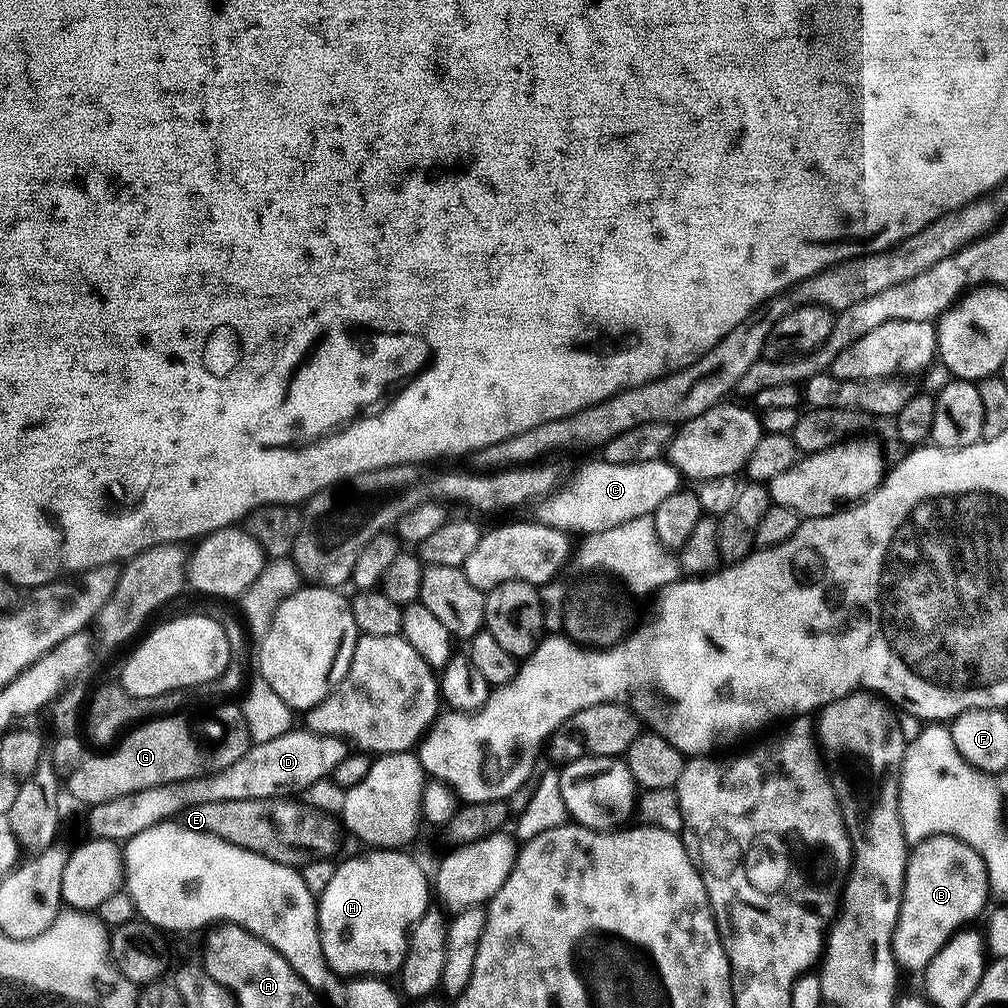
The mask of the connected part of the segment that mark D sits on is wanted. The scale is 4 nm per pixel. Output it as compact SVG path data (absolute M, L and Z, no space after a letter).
M291 730L280 737L261 744L253 743L244 756L244 769L238 776L239 783L250 788L251 799L288 798L300 794L303 788L319 782L323 776L331 777L337 766L350 754L350 744L343 736L327 736L307 730Z

